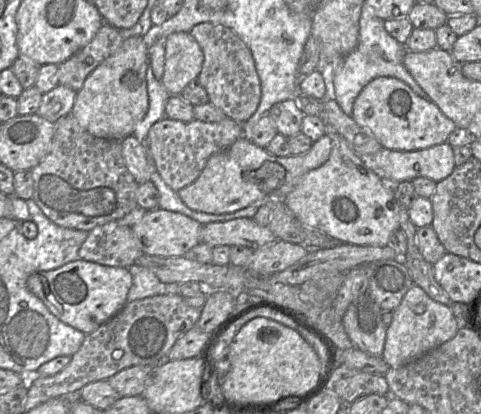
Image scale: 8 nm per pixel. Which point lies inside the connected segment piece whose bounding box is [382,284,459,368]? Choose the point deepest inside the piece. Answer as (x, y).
(420, 324)

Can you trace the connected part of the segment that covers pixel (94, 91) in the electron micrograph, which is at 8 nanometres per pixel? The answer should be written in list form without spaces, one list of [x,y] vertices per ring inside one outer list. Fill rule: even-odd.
[[[141,36],[123,40],[120,48],[99,64],[76,93],[71,114],[79,125],[97,138],[123,140],[133,134],[135,126],[146,115],[149,106],[146,71],[148,47]]]

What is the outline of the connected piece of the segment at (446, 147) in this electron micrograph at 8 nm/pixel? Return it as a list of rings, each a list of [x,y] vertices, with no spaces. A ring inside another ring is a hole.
[[[448,143],[415,151],[396,151],[381,148],[377,153],[361,157],[363,162],[380,178],[385,178],[390,183],[412,181],[417,177],[427,177],[435,182],[447,178],[455,169],[453,147]]]

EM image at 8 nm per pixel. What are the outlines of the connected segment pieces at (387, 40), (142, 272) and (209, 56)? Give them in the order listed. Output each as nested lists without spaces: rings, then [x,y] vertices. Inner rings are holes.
[[[363,4],[359,20],[359,41],[356,48],[344,56],[332,70],[333,99],[348,116],[352,115],[353,104],[362,89],[378,77],[393,77],[406,83],[419,97],[433,102],[414,80],[403,65],[406,47],[393,38],[384,27],[384,21],[374,14],[374,9]]]
[[[132,264],[127,268],[132,276],[132,286],[127,295],[127,303],[157,295],[180,293],[182,283],[163,283],[148,268]]]
[[[202,22],[192,27],[189,33],[203,51],[204,60],[198,79],[208,94],[209,102],[221,109],[226,117],[238,123],[246,122],[261,99],[261,83],[250,49],[223,25]]]

